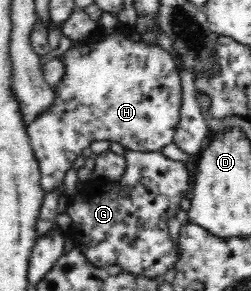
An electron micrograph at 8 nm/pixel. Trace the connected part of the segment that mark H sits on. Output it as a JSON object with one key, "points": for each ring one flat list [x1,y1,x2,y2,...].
{"points":[[121,23,112,30,104,30,98,25,91,34,73,41,72,47,58,58,64,62,65,72,52,89,56,90,52,104,28,125,28,137,40,163,42,189,48,194,63,190,66,172,96,140,117,142,124,149,140,153,161,152,164,146,174,142,182,112,183,88,178,61,164,46,156,41,141,40,135,29,130,30]]}

